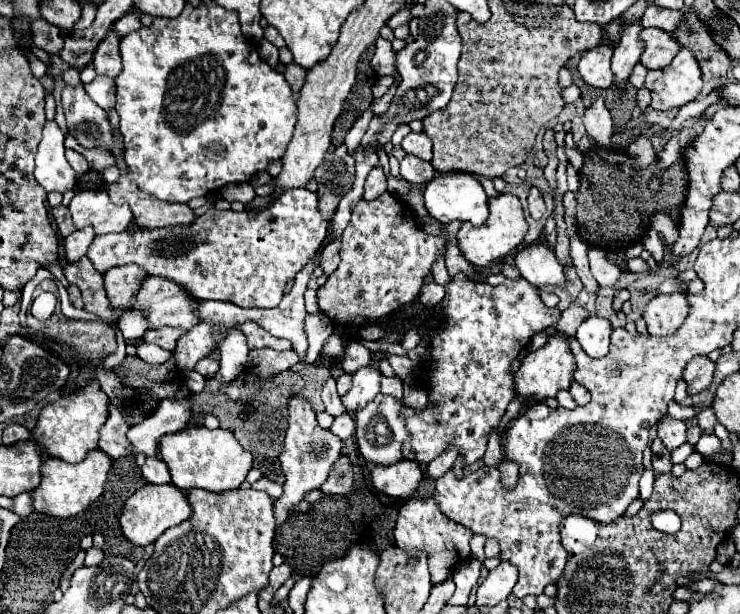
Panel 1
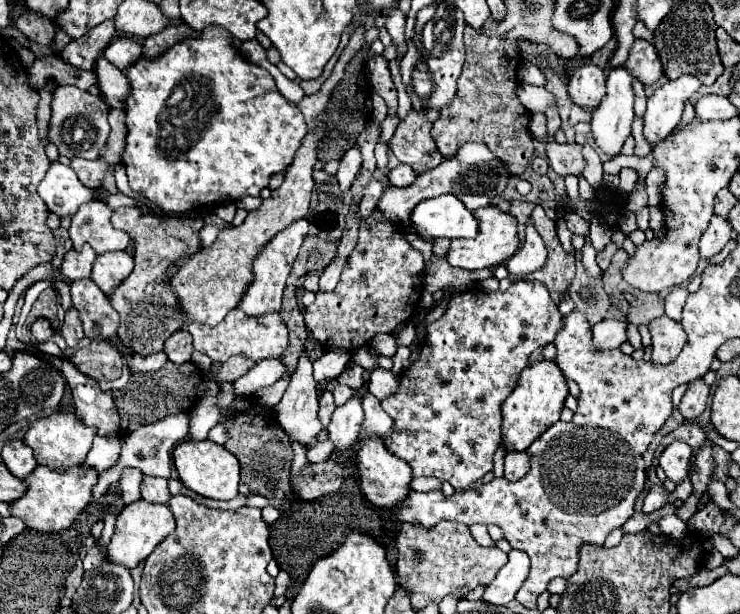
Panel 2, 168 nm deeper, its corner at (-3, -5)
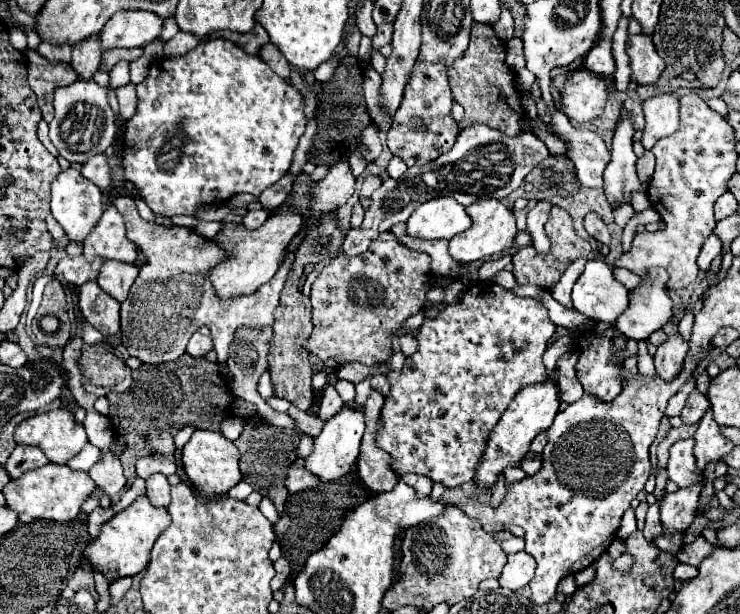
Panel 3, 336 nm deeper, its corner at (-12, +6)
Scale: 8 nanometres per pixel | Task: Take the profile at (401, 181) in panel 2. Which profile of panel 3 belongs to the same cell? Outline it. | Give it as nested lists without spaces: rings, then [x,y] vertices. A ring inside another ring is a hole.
[[[394,156],[394,158],[390,160],[390,164],[388,164],[388,174],[390,174],[390,178],[396,178],[396,180],[398,180],[406,170],[408,170],[408,166],[404,164],[404,160],[400,160],[400,158],[396,158],[396,156]]]

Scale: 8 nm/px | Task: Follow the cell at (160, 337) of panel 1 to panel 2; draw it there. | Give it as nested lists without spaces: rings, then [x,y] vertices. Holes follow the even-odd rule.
[[[187,331],[173,333],[167,339],[167,343],[165,343],[165,353],[167,353],[169,361],[173,361],[173,363],[187,363],[187,361],[191,361],[191,353],[193,353],[191,335]]]

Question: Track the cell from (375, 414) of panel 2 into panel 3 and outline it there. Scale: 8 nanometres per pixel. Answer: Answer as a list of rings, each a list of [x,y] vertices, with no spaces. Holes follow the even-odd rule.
[[[376,374],[376,376],[372,376],[370,384],[372,384],[372,388],[374,388],[376,392],[380,392],[384,398],[388,396],[388,392],[390,392],[390,384],[388,384],[388,380],[386,380],[384,374]]]

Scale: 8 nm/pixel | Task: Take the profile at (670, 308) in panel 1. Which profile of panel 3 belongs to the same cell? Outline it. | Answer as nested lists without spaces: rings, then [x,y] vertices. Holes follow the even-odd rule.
[[[678,332],[670,334],[670,338],[664,344],[660,344],[654,354],[656,372],[670,380],[676,372],[680,372],[686,352],[688,352],[688,342]]]

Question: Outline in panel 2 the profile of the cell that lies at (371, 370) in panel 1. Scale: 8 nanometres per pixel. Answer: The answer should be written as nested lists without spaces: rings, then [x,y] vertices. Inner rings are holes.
[[[353,395],[345,405],[335,409],[331,423],[327,425],[329,441],[335,445],[335,451],[347,451],[359,441],[363,417],[365,413],[359,395]]]

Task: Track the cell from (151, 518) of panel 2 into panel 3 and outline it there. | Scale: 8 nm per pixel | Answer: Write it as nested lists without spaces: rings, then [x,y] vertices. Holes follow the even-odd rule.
[[[146,496],[136,498],[128,508],[118,512],[112,520],[102,524],[100,536],[86,546],[84,560],[88,560],[90,568],[98,568],[108,580],[116,580],[122,576],[134,576],[148,566],[150,550],[156,538],[168,528],[170,514],[166,508],[158,508],[150,504]]]

